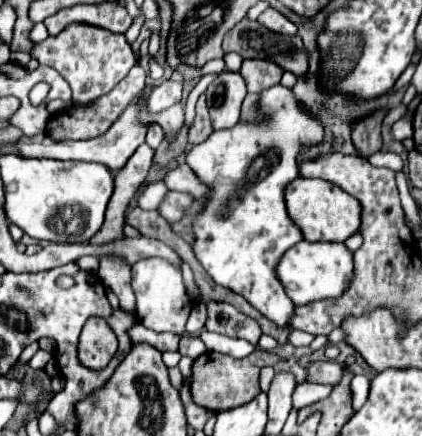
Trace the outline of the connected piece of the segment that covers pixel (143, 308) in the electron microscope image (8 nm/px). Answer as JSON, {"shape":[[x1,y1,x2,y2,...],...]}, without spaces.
{"shape":[[156,257,136,261,132,265,132,289,134,289,136,305,138,305,138,321,144,327,148,327,152,331,172,331,172,333,180,335,182,337,182,341,180,341,182,355,196,359,202,353,206,353,206,345,202,343,202,339,186,333,186,319,188,319,194,303,186,293,182,271,176,265,172,265,164,259,156,259]]}

